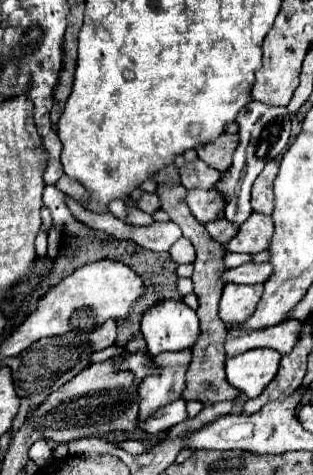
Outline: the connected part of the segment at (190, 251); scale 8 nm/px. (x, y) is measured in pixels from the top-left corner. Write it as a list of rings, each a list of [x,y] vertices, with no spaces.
[[[180,238],[172,248],[170,248],[172,260],[178,264],[192,264],[196,260],[196,250],[188,238]]]

